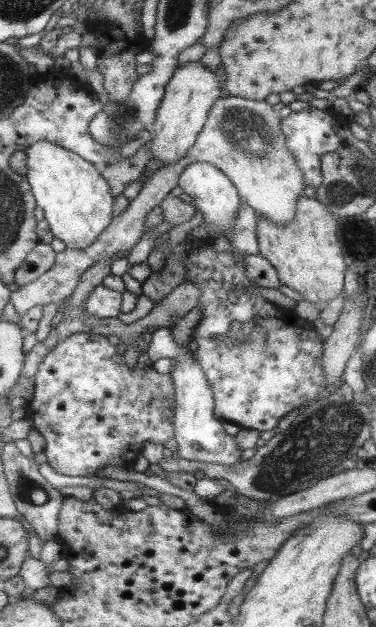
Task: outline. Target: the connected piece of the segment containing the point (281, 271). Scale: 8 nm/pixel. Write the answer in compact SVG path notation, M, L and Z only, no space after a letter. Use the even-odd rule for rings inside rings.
M307 196L299 197L297 211L291 222L283 226L269 218L257 218L258 254L264 257L277 272L281 285L297 291L309 303L329 302L343 294L345 263L337 245L335 217L322 202Z

